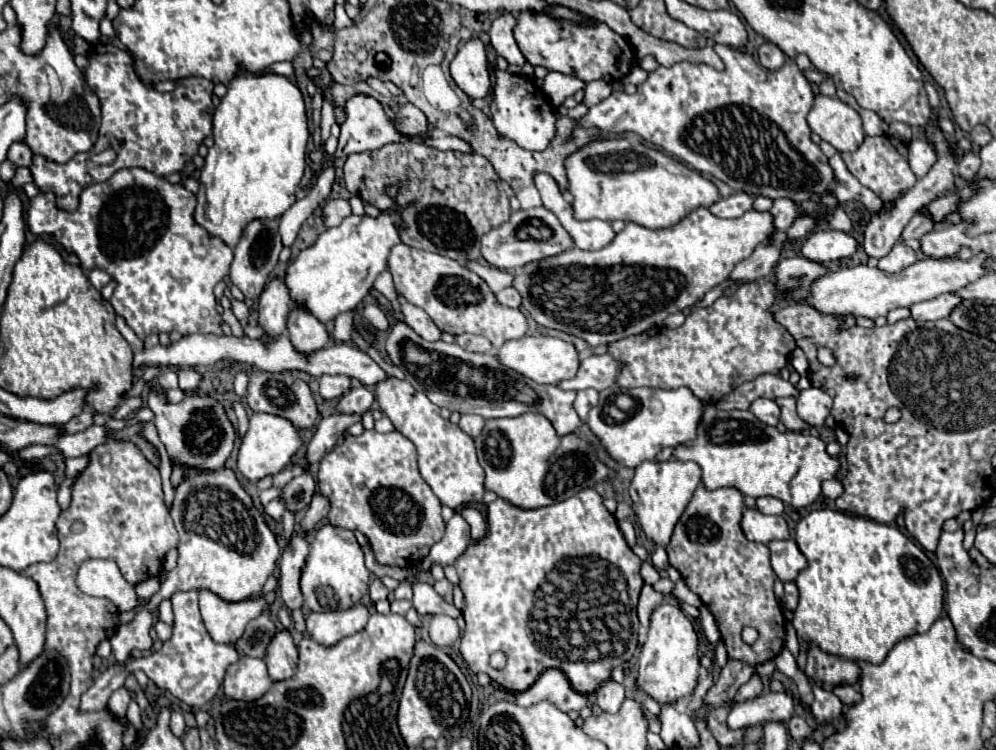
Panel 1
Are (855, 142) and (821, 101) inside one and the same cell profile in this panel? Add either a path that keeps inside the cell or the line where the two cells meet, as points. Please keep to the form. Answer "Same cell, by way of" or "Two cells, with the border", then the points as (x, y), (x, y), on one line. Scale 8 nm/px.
Same cell, by way of (854, 142), (845, 125), (843, 116)

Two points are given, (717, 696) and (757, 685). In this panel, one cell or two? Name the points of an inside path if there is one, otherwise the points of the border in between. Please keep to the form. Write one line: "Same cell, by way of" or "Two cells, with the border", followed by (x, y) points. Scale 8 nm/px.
Two cells, with the border (734, 703), (735, 694), (737, 693), (737, 690), (743, 684), (746, 684), (756, 671)

